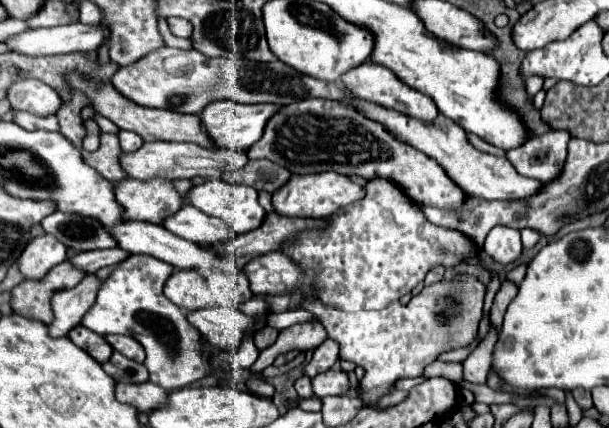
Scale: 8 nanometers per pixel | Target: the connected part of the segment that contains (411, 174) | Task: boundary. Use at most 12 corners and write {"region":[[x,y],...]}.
{"region":[[352,105],[280,109],[248,159],[290,173],[386,177],[410,199],[458,209],[438,161]]}

